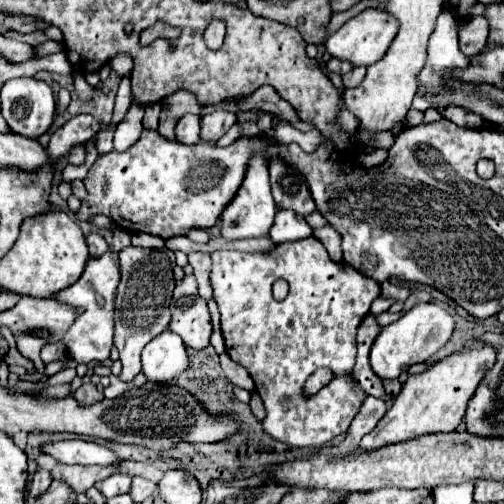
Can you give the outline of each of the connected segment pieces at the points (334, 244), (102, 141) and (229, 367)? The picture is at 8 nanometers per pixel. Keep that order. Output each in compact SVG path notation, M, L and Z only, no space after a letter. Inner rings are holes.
M326 224L324 228L314 230L314 238L318 238L324 244L324 248L328 250L328 254L330 254L332 260L342 260L342 250L340 250L342 236L332 226Z
M116 126L104 130L104 132L96 138L96 150L98 150L98 156L108 154L108 152L112 150L112 134L114 134L114 128L116 128Z
M226 352L220 354L220 364L222 364L222 370L224 370L226 378L228 378L234 386L240 386L240 388L246 388L246 390L254 392L254 382L252 382L252 378L250 378L250 374L248 374L240 364L232 362L232 358L230 358Z

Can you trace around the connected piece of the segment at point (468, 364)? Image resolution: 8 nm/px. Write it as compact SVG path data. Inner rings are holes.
M472 338L458 352L438 360L426 372L410 376L408 384L404 384L402 392L392 400L386 418L382 418L378 426L362 438L360 450L376 450L386 444L404 442L422 434L456 430L462 422L468 400L474 396L486 372L496 364L496 354L498 352L492 344Z

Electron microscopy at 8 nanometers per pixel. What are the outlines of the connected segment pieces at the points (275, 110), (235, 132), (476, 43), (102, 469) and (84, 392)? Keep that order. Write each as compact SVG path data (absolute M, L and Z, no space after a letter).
M272 86L258 88L254 94L240 98L240 108L242 110L266 110L272 116L278 116L278 118L288 120L288 122L300 120L296 108L292 108L284 98L280 98L280 94L276 94Z
M236 122L236 124L216 142L216 146L228 146L228 144L232 144L236 138L240 138L240 136L242 136L242 124Z
M472 16L466 22L460 22L460 48L462 52L472 58L476 56L484 46L490 32L490 24L484 16Z
M56 464L50 474L54 480L64 480L74 492L86 492L98 480L114 474L116 468L108 466L82 466L82 464Z
M82 384L76 392L74 392L74 398L78 404L96 404L100 402L104 396L96 390L94 384Z

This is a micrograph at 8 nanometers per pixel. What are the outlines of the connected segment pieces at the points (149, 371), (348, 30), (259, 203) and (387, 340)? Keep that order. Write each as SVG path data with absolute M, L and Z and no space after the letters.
M172 330L158 334L142 350L142 374L150 382L170 382L188 368L188 354Z
M368 8L364 12L360 12L358 16L350 18L340 30L336 30L332 36L328 36L326 40L326 52L338 60L346 60L350 62L354 68L356 66L372 66L376 64L384 52L388 50L390 42L394 40L398 32L398 22L392 20L392 16L388 16L384 10L374 10L374 8Z
M254 154L248 162L248 172L244 178L244 184L240 186L240 192L234 196L234 200L228 204L228 208L222 212L222 226L220 236L224 240L242 240L242 238L262 238L268 236L272 224L276 206L270 194L270 182L268 182L268 164L262 154Z
M434 302L414 304L402 314L400 320L382 328L370 350L370 366L380 378L398 378L400 368L426 362L428 356L436 354L452 336L454 318Z

